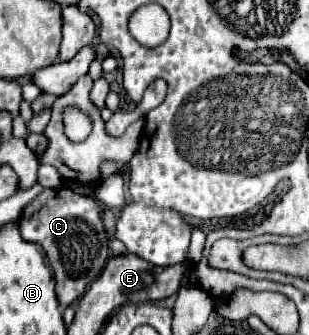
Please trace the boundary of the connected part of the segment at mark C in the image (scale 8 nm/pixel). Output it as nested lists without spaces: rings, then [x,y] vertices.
[[[68,188],[42,190],[28,206],[24,206],[18,228],[24,240],[36,242],[44,248],[56,274],[56,294],[60,308],[68,308],[74,300],[78,300],[98,278],[110,258],[108,234],[102,222],[100,204],[90,196],[76,194]]]

